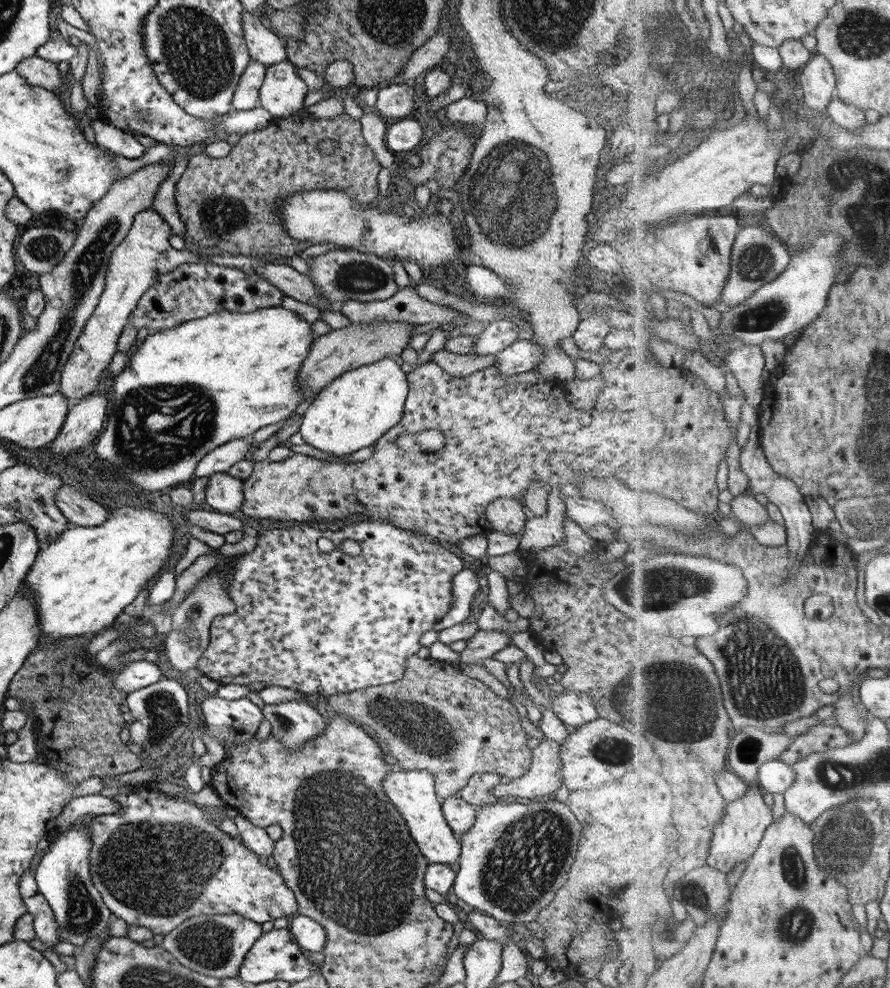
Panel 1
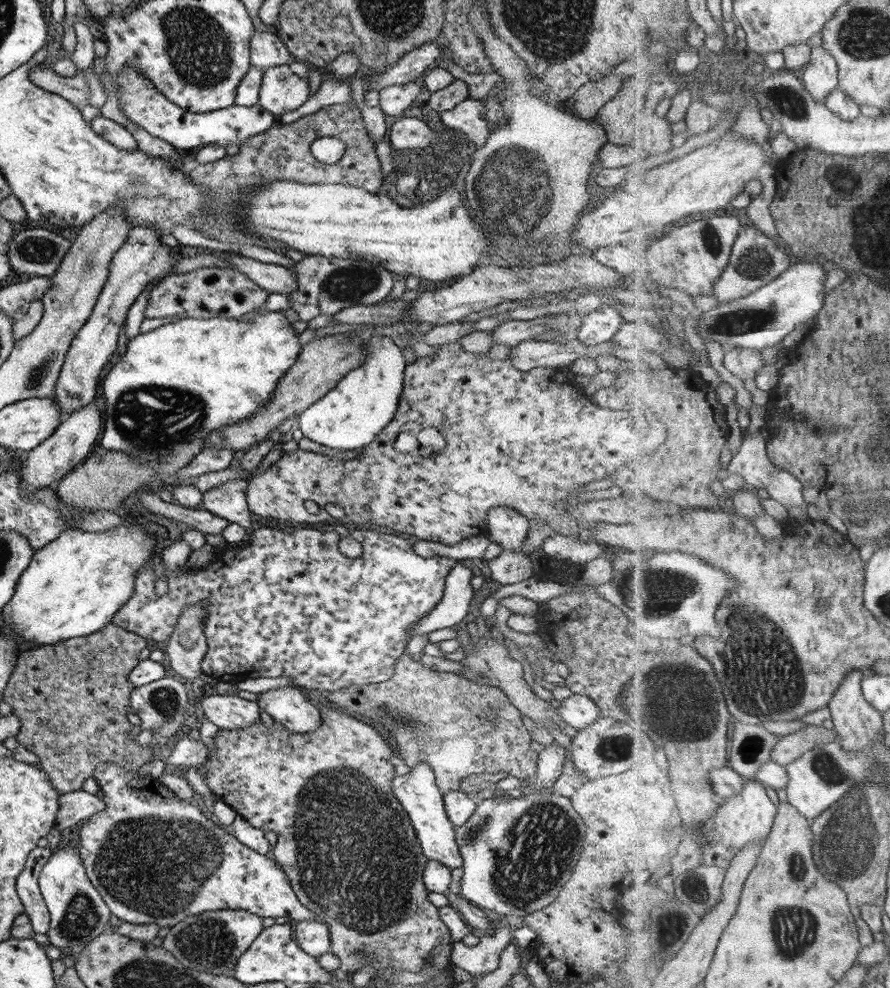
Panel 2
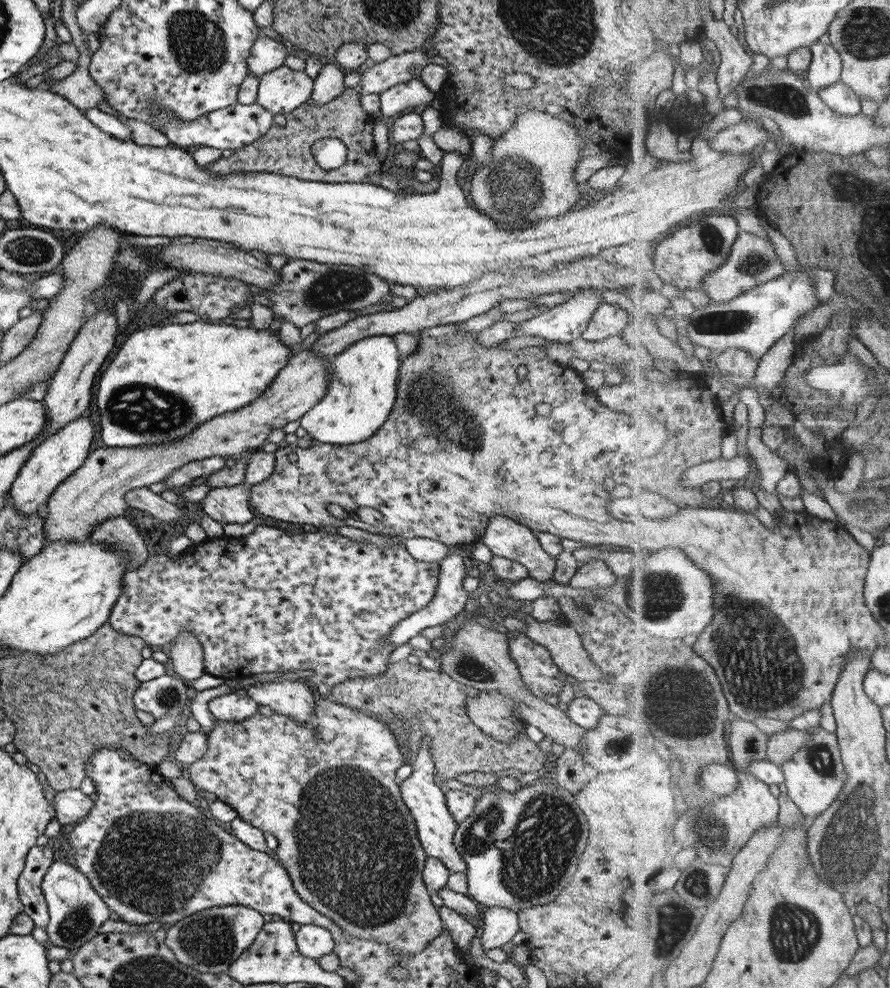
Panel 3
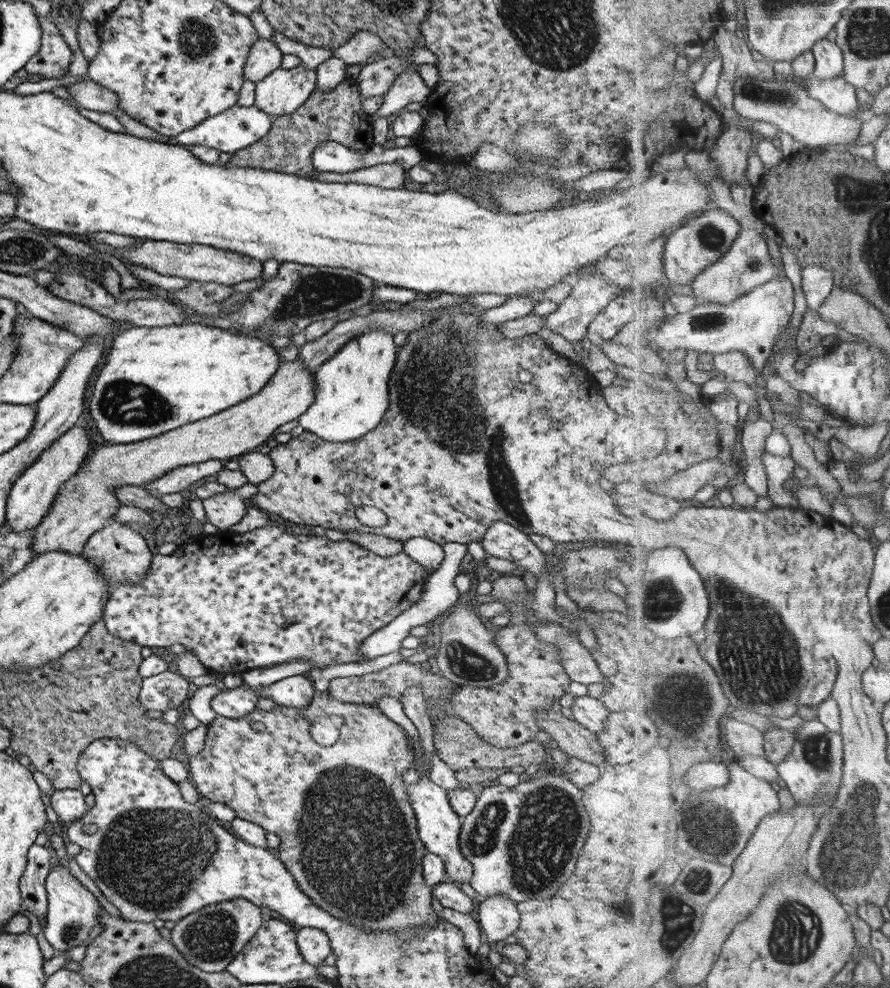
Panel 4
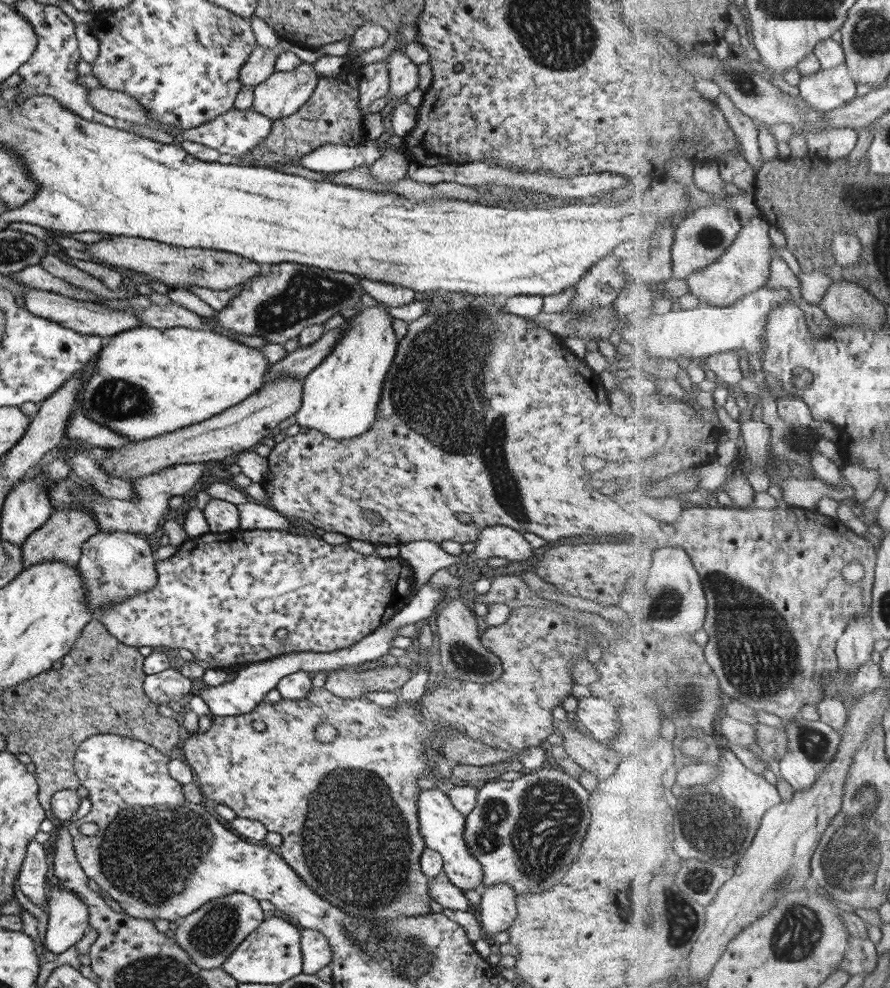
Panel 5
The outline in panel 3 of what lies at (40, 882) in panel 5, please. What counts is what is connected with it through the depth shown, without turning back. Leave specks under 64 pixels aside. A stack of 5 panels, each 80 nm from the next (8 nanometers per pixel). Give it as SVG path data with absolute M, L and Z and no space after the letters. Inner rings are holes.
M50 845L31 847L25 855L23 870L16 880L22 912L33 921L37 928L44 928L48 923L48 910L40 884L45 871L54 862L51 852Z

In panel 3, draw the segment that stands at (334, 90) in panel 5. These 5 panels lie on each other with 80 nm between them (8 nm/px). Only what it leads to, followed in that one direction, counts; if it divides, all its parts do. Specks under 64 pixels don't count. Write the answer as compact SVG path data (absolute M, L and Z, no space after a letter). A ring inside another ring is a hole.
M345 87L341 94L329 102L310 105L305 102L300 104L296 109L288 112L285 115L285 124L279 126L276 123L268 128L268 131L254 140L253 142L238 148L233 151L227 158L219 157L213 163L206 165L205 168L214 175L226 175L231 173L248 173L251 172L266 172L285 175L286 177L298 178L304 181L313 182L349 182L349 183L371 183L370 176L375 174L382 164L377 160L374 151L374 142L372 141L372 125L369 115L363 112L360 107L360 95L356 89ZM324 138L337 138L346 149L345 164L341 164L335 170L325 170L317 166L314 156L312 155L313 146L322 142Z

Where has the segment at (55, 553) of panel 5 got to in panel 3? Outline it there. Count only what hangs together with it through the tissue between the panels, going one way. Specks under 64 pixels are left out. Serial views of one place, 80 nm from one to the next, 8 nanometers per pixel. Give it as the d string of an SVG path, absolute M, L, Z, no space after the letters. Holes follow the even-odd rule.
M310 349L298 351L289 357L273 382L248 405L203 421L180 439L156 445L104 446L93 450L77 470L59 483L47 500L42 526L46 543L54 540L85 540L96 524L113 516L122 516L126 508L124 496L129 489L148 487L153 482L162 481L191 460L203 460L211 456L226 458L260 449L272 429L297 420L321 400L331 376L331 359L322 358Z

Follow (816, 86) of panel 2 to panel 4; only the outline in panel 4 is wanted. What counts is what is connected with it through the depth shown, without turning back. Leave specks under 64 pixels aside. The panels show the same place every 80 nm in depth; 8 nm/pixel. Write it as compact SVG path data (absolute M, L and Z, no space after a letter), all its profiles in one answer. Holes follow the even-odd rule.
M820 40L812 51L816 56L814 74L820 79L835 78L844 72L844 50L831 40Z

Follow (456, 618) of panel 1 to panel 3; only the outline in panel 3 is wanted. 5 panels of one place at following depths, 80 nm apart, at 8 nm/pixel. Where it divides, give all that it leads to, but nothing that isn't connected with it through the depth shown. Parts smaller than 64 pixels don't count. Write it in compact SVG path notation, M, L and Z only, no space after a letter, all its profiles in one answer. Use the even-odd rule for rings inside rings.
M460 545L450 546L450 551L438 562L437 584L431 600L423 608L416 610L413 614L406 616L403 620L399 620L395 626L392 626L386 636L386 642L392 642L392 646L395 647L401 646L412 636L420 634L424 628L440 626L449 622L449 620L455 620L455 616L463 610L465 600L470 595L461 587L461 579L466 576L466 572L465 566L461 562L460 550L462 550Z

